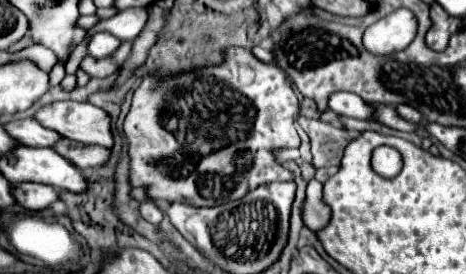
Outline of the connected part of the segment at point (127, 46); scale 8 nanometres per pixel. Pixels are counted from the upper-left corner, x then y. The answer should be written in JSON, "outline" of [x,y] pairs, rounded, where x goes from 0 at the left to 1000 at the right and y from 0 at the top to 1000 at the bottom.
{"outline":[[[264,150],[255,179],[247,179],[234,208],[225,215],[204,215],[204,208],[182,208],[174,245],[195,274],[195,281],[230,281],[238,266],[247,266],[264,230],[268,215],[277,208],[281,193],[281,157],[277,150]]]}

